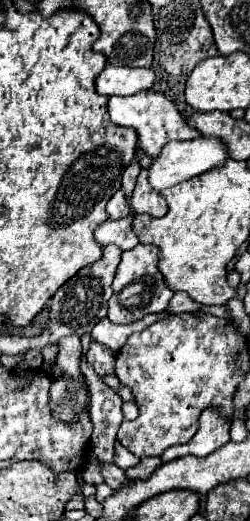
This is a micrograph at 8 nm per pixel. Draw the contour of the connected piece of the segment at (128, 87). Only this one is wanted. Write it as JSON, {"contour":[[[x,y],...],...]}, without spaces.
{"contour":[[[108,64],[96,78],[96,92],[106,96],[130,96],[142,90],[150,90],[156,76],[150,68],[128,68]]]}

